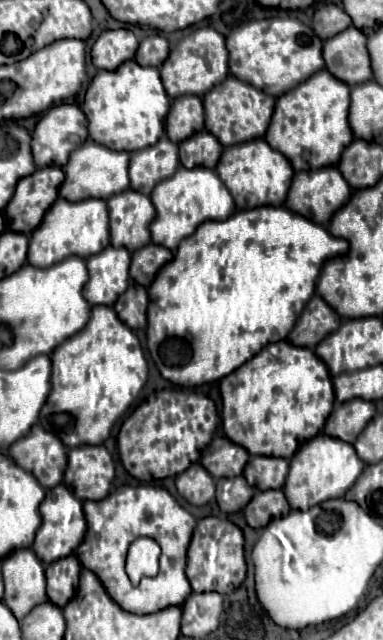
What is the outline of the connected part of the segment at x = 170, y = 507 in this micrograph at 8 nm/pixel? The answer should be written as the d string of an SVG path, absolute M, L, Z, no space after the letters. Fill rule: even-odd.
M122 486L120 490L112 492L110 496L98 502L84 502L84 516L86 516L86 536L78 546L76 554L84 568L92 570L100 582L104 584L106 592L128 612L132 614L152 614L168 606L182 606L186 596L190 596L192 588L184 574L186 566L186 550L196 526L196 520L190 512L186 512L164 488L156 486ZM148 536L154 538L160 548L160 572L154 578L144 578L136 588L130 584L124 572L126 552L128 546L138 538Z

